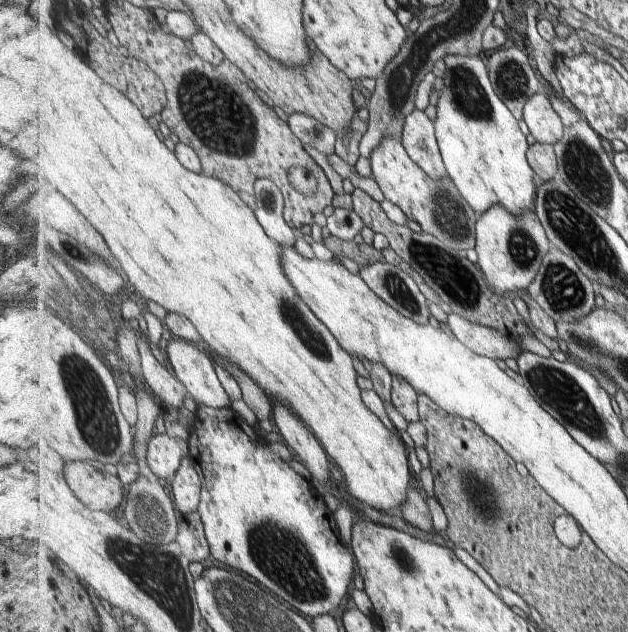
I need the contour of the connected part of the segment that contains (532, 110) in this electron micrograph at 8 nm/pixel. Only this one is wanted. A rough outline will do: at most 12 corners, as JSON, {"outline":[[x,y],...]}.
{"outline":[[545,92],[526,103],[524,121],[538,143],[555,145],[565,135]]}

